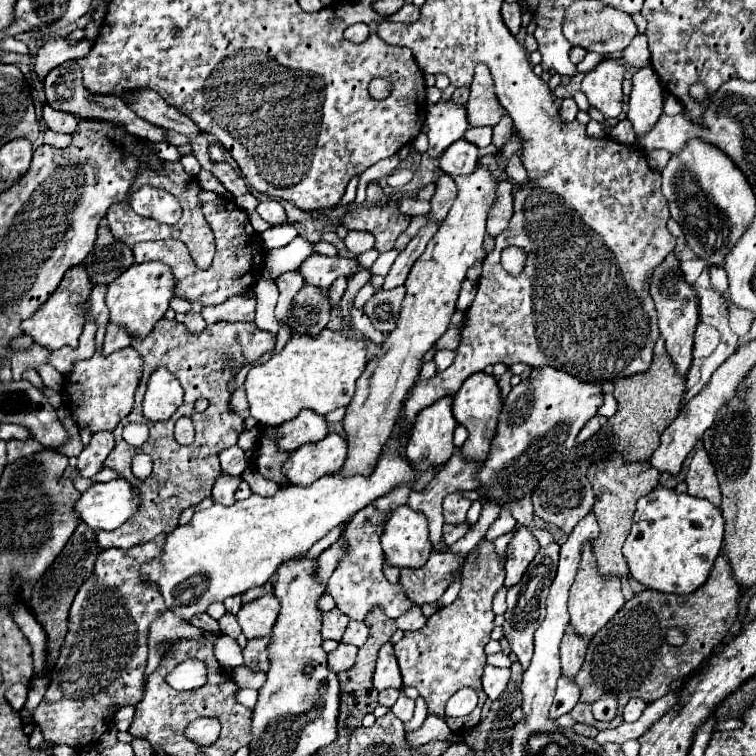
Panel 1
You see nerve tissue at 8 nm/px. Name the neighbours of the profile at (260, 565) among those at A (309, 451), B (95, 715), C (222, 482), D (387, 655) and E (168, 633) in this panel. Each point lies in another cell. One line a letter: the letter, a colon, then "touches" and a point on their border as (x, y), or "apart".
A: touches (312, 482)
B: touches (148, 583)
C: touches (226, 505)
D: apart
E: touches (177, 615)

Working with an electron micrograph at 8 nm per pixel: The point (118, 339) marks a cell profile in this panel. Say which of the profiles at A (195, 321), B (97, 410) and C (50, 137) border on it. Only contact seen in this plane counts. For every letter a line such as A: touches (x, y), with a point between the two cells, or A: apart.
A: apart
B: touches (113, 351)
C: apart

